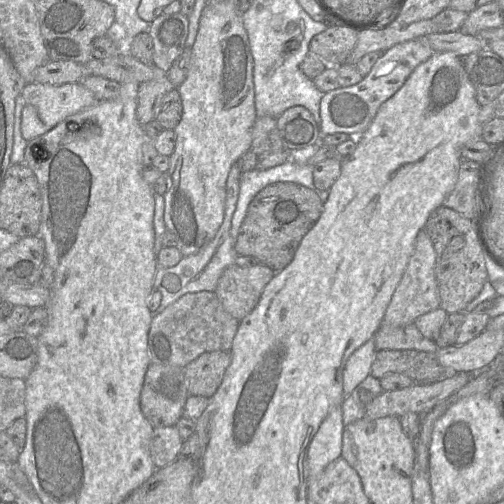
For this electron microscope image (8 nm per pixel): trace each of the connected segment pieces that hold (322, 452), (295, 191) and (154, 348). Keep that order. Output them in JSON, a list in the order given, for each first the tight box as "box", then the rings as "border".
[{"box":[307,405,344,496],"border":[[[341,405],[335,406],[322,422],[319,430],[311,440],[307,449],[307,478],[308,478],[308,496],[309,496],[309,483],[314,481],[323,470],[334,460],[341,457],[342,444],[343,444],[343,431],[344,424],[342,421],[342,407]]]},{"box":[235,182,322,272],"border":[[[276,182],[259,191],[250,202],[247,214],[235,241],[238,255],[252,257],[275,272],[293,259],[303,237],[315,225],[322,213],[318,192],[293,182]]]},{"box":[148,291,240,368],"border":[[[214,291],[186,293],[152,315],[148,351],[153,364],[185,368],[206,352],[230,352],[240,321],[223,308]]]}]

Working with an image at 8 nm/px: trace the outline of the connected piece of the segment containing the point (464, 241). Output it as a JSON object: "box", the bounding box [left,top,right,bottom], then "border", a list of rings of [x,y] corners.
{"box":[424,205,487,314],"border":[[[441,205],[431,212],[424,229],[436,254],[435,276],[440,307],[447,314],[465,312],[467,305],[477,297],[487,280],[484,253],[476,238],[473,222]]]}

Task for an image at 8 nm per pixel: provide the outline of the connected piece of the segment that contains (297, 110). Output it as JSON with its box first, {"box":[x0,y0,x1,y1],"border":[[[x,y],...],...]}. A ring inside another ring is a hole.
{"box":[277,106,322,150],"border":[[[293,106],[277,117],[277,129],[287,150],[303,149],[322,144],[320,126],[311,112],[303,106]]]}

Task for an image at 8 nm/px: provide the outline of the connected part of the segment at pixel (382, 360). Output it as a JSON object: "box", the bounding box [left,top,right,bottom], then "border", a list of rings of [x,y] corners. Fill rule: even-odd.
{"box":[371,350,446,384],"border":[[[378,350],[372,364],[371,374],[377,378],[391,374],[403,373],[413,380],[413,383],[428,384],[446,377],[446,369],[438,361],[435,352],[417,350]]]}

